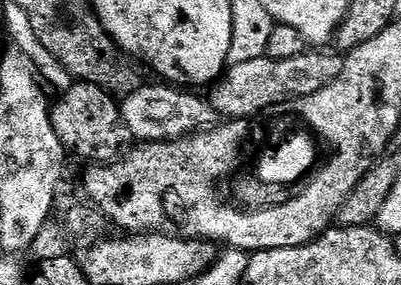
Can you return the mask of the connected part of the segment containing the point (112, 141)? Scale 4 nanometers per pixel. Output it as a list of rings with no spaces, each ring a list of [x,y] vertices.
[[[74,83],[71,89],[61,90],[62,98],[53,102],[50,122],[71,158],[79,157],[85,163],[109,163],[123,152],[124,126],[120,105],[113,96],[85,83]]]

